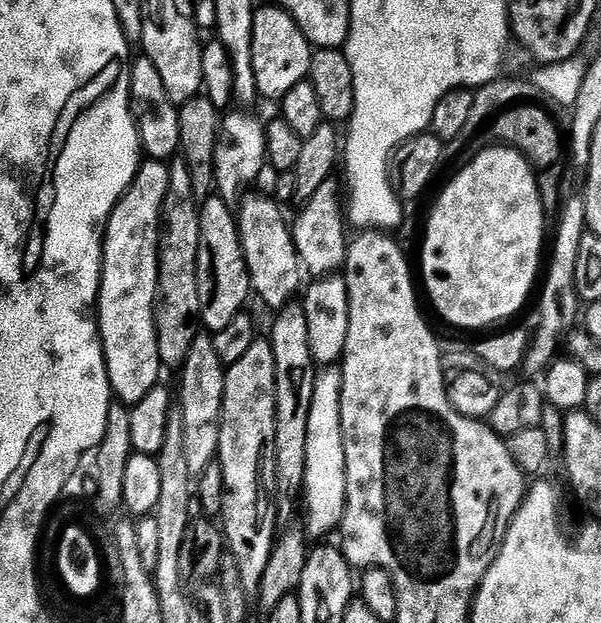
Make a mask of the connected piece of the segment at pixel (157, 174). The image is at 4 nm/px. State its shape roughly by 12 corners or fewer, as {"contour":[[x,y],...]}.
{"contour":[[146,159],[103,228],[97,319],[125,406],[158,387],[157,239]]}

